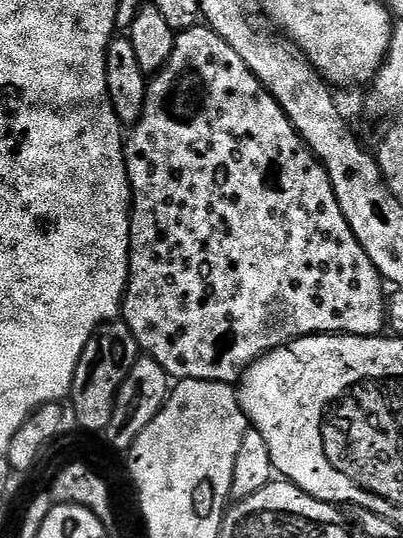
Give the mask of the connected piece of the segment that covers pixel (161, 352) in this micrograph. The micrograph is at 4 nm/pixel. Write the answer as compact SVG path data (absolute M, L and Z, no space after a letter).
M199 25L189 27L187 31L177 32L174 48L172 49L172 57L168 57L168 61L162 66L161 71L157 72L149 80L146 88L146 100L144 101L144 113L140 117L138 123L133 124L131 133L124 143L126 153L126 168L128 169L128 181L130 182L130 194L132 196L132 206L130 208L130 279L126 283L126 294L122 296L122 310L120 312L121 322L128 325L128 329L132 329L132 337L136 337L139 348L149 358L156 360L158 364L165 369L170 375L171 380L181 381L184 379L195 379L196 381L212 381L213 383L237 384L241 380L243 374L249 371L250 366L262 359L270 351L275 351L277 347L285 347L287 343L291 343L293 339L303 339L305 335L377 335L381 336L387 330L387 292L382 292L384 288L384 280L378 274L376 265L372 265L372 261L368 257L368 253L364 253L364 249L360 245L360 241L356 241L356 237L352 233L352 229L348 225L348 221L344 221L344 213L340 213L340 201L336 201L336 193L330 184L330 178L326 172L326 166L322 160L314 156L305 141L303 141L298 130L292 125L292 121L284 113L284 109L280 109L280 105L276 101L276 97L272 97L272 93L268 93L268 89L260 82L252 73L252 69L248 69L248 65L244 65L244 61L240 57L240 53L236 53L236 49L232 49L232 45L228 45L228 41L224 41L224 37L220 37L209 25Z

